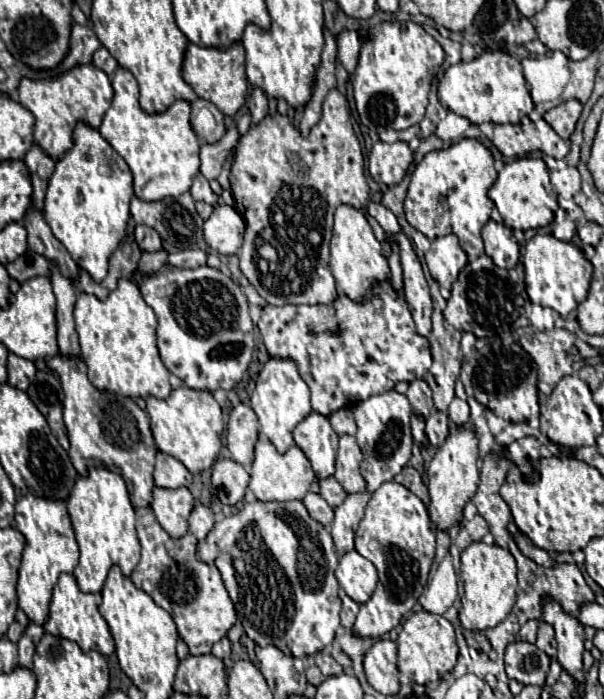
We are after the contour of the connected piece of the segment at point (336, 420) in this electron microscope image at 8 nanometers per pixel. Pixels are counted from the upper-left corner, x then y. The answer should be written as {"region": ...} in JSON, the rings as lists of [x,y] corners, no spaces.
{"region":[[[340,408],[336,412],[330,414],[330,424],[332,428],[342,436],[342,434],[356,434],[356,422],[354,422],[354,414],[350,408]]]}

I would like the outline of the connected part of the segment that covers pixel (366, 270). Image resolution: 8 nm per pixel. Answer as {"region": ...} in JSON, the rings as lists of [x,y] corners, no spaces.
{"region":[[[340,204],[334,212],[334,230],[330,242],[330,270],[334,274],[338,292],[346,294],[348,298],[366,298],[366,290],[374,282],[380,282],[382,278],[390,276],[388,260],[382,256],[382,246],[376,240],[364,212],[348,204]]]}

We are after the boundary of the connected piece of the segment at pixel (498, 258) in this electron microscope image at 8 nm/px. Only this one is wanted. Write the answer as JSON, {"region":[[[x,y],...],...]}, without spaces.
{"region":[[[488,220],[482,228],[482,240],[484,240],[486,254],[494,260],[496,266],[502,266],[502,268],[516,266],[520,258],[520,246],[506,224]]]}

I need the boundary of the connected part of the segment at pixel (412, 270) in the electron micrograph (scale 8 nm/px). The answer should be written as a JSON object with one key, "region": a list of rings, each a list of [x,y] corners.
{"region":[[[404,232],[396,234],[396,242],[400,246],[400,262],[404,270],[404,290],[406,290],[406,302],[410,302],[410,312],[414,314],[414,322],[418,326],[418,334],[428,336],[430,334],[430,316],[432,316],[432,300],[428,294],[428,284],[420,266],[420,260],[410,244],[410,240],[404,236]]]}

